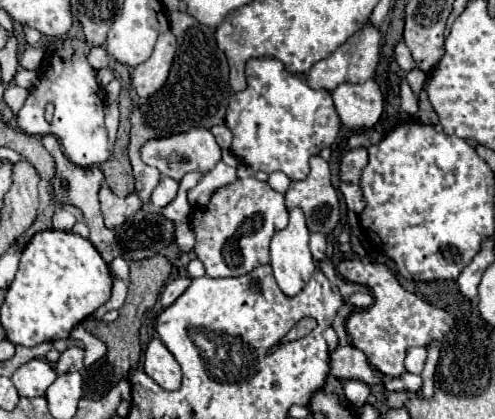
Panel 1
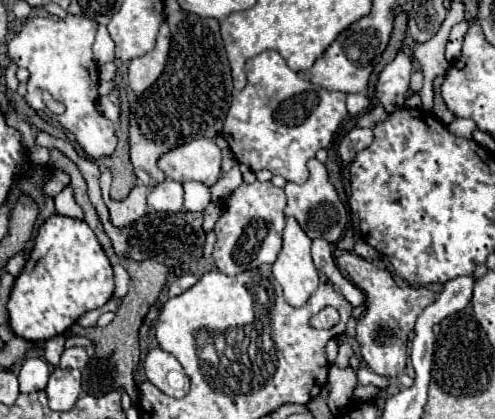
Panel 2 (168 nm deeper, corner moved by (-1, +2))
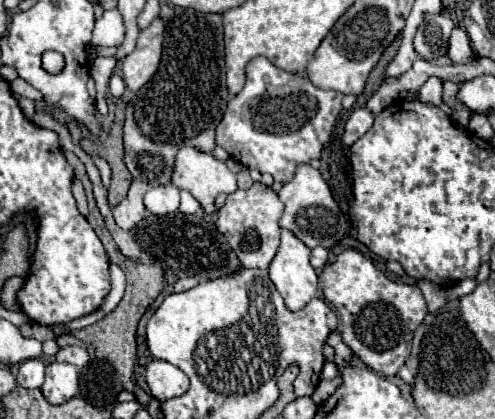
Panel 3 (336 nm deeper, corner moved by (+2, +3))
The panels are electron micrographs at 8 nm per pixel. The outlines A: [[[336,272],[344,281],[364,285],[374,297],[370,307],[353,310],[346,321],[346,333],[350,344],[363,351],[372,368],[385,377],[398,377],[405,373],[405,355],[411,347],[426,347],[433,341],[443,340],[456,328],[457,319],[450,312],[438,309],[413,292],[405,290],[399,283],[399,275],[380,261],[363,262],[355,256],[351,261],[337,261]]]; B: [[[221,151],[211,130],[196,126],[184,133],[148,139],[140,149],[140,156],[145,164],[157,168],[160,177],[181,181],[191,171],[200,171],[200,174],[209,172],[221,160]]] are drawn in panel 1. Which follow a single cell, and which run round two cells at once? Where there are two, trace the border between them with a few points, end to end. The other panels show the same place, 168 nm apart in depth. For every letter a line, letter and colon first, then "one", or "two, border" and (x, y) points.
A: one
B: one

